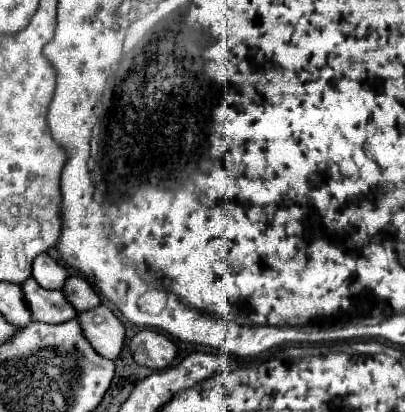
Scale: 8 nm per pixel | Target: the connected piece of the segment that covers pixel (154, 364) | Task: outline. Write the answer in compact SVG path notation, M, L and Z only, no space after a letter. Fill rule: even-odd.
M154 330L136 332L128 346L130 346L132 358L140 366L146 366L152 370L166 368L176 356L174 342L170 338L166 338L164 334L154 332Z

